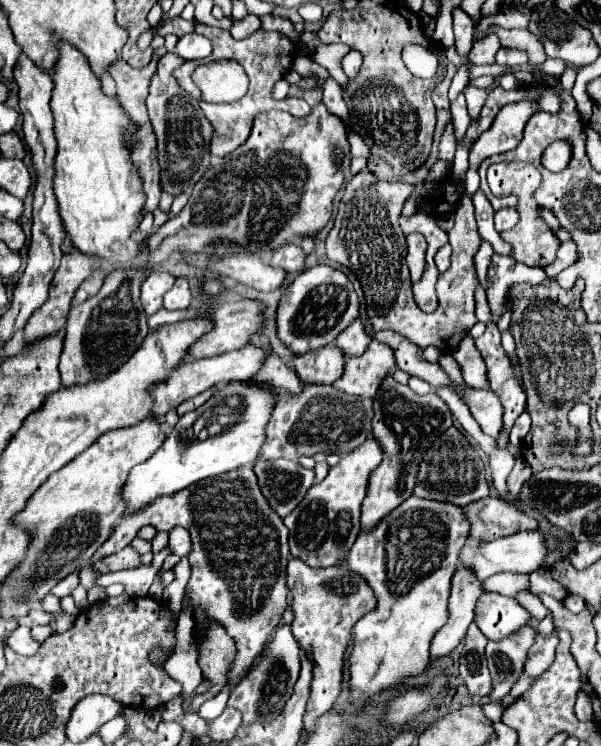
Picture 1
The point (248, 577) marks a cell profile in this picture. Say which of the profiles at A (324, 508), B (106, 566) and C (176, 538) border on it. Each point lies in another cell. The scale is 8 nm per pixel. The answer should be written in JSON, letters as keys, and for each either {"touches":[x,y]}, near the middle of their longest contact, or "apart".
{"A":{"touches":[288,536]},"B":{"touches":[110,555]},"C":{"touches":[189,535]}}

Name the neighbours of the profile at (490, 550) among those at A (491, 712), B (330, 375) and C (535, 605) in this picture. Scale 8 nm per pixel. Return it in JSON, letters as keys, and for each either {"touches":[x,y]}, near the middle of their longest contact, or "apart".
{"A":"apart","B":"apart","C":"apart"}

